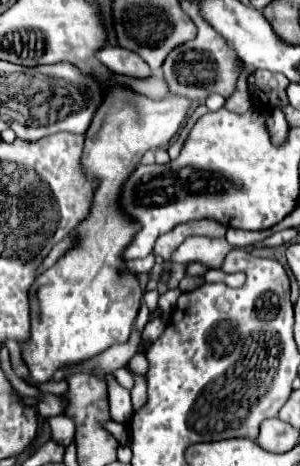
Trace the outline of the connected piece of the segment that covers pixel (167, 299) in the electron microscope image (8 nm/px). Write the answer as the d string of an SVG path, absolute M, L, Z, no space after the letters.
M176 288L170 289L166 291L164 294L160 295L158 299L159 312L162 315L170 315L172 311L175 309L177 300L181 294L182 291L179 288Z

